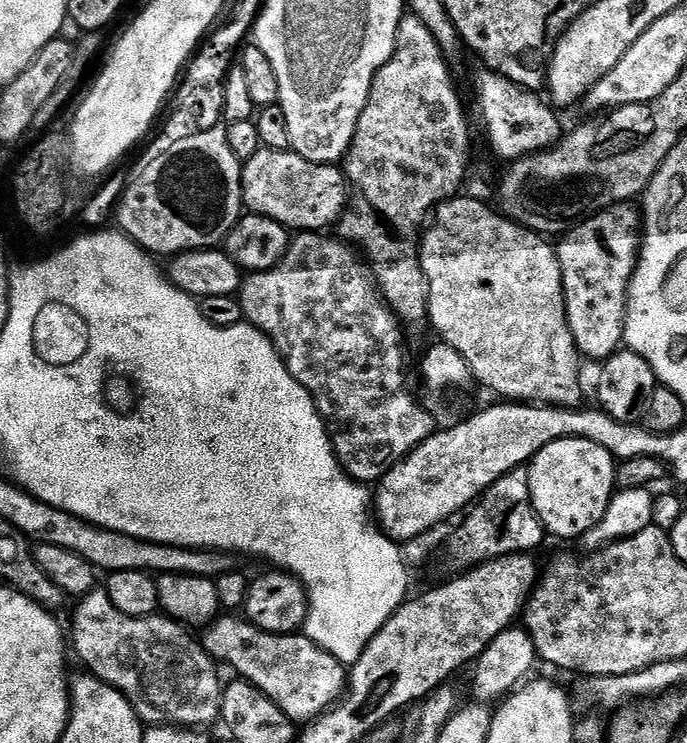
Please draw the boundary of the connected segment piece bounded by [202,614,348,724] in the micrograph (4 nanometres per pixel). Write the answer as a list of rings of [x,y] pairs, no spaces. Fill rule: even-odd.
[[[225,614],[217,617],[210,627],[202,642],[209,655],[232,665],[239,677],[265,692],[296,724],[308,724],[319,718],[347,689],[347,667],[305,633],[272,632],[246,618]]]

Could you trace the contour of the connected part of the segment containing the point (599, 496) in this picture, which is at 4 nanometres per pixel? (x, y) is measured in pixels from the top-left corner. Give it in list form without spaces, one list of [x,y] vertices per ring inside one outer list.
[[[580,436],[562,437],[547,444],[536,455],[531,470],[530,504],[540,515],[549,533],[564,540],[578,538],[578,520],[590,506],[609,507],[616,486],[618,460],[598,442]]]

